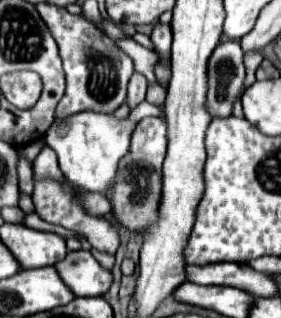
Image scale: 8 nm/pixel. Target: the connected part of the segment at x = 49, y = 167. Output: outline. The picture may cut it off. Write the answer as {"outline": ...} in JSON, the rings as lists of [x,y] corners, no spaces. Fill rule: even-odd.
{"outline":[[[44,146],[44,148],[40,150],[40,154],[32,160],[32,170],[34,170],[34,178],[36,178],[36,180],[52,176],[52,178],[60,180],[60,184],[68,184],[68,180],[64,180],[64,174],[60,172],[56,154],[54,154],[52,148],[48,148],[48,146]]]}

